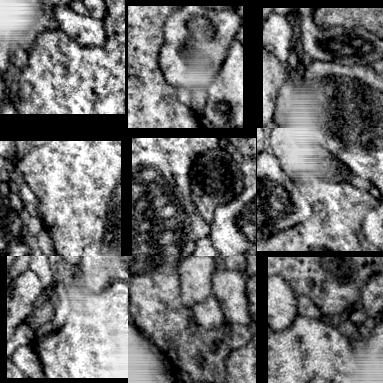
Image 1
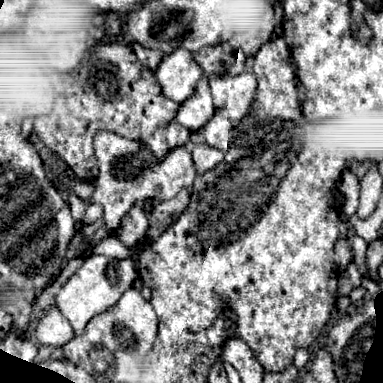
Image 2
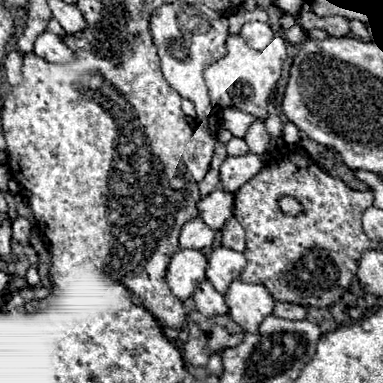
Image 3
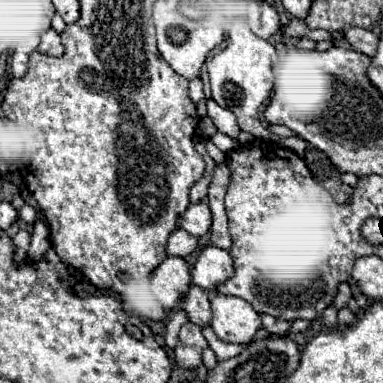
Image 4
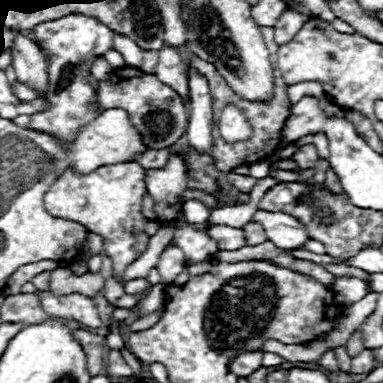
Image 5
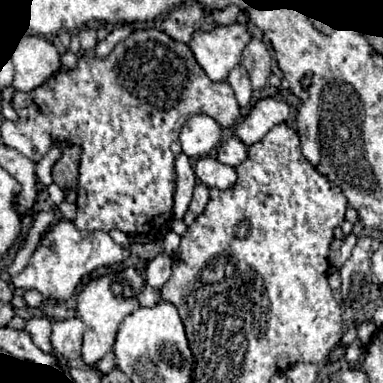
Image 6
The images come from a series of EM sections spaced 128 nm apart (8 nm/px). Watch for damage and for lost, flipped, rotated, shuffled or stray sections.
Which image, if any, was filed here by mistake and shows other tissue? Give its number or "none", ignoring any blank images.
5

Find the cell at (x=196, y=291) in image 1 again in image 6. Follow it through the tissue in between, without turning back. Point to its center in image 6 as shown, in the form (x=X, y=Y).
(x=270, y=111)

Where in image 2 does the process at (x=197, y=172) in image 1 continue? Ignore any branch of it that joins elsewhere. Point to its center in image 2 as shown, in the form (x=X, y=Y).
(x=164, y=213)

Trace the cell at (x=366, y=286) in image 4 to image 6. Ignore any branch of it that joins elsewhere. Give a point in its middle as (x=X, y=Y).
(x=35, y=58)

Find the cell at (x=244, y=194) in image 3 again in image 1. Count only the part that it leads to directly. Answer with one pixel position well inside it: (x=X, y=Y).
(x=330, y=263)

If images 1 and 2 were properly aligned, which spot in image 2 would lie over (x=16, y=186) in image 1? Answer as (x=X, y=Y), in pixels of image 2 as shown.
(x=342, y=261)

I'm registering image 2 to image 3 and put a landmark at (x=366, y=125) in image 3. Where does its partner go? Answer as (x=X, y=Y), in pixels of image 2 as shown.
(x=11, y=193)

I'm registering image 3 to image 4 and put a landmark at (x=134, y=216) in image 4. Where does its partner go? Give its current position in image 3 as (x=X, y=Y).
(x=127, y=225)

